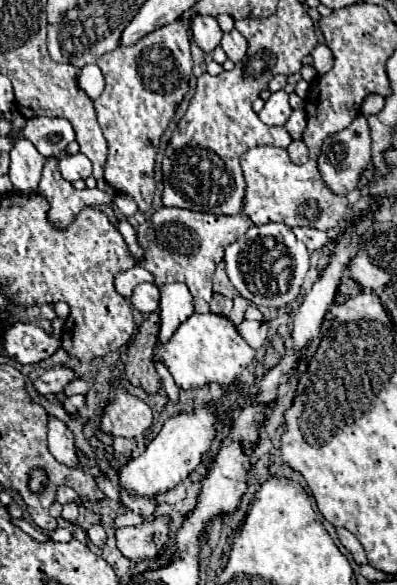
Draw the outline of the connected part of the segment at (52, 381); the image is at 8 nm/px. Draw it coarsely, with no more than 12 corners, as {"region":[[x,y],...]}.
{"region":[[55,366],[35,380],[39,394],[59,394],[75,370]]}

